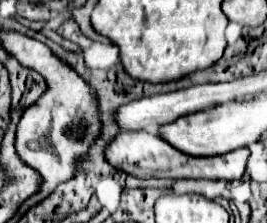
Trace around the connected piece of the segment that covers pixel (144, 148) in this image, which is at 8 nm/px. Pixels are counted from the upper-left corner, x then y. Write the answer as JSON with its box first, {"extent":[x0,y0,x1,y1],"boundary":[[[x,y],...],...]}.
{"extent":[105,130,249,180],"boundary":[[[145,130],[137,132],[121,132],[111,146],[105,150],[107,160],[127,174],[135,178],[225,178],[235,180],[241,178],[245,170],[245,162],[249,156],[249,148],[239,148],[219,156],[191,156],[173,146],[169,146],[159,134],[149,134]]]}

